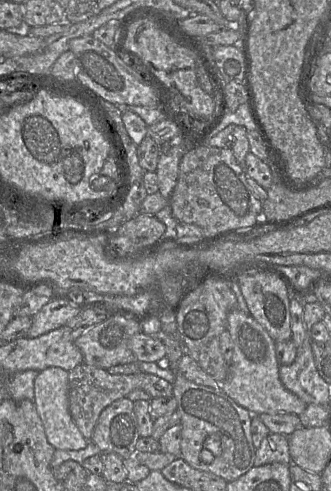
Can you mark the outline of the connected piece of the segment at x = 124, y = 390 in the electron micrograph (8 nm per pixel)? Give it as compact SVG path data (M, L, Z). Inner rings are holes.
M82 363L68 371L69 412L86 440L91 441L93 430L101 412L114 401L127 397L135 389L142 389L151 398L172 397L173 385L156 375L139 372L127 375L113 375L106 369Z

